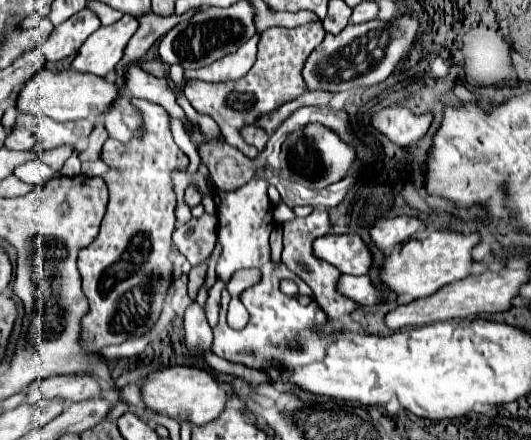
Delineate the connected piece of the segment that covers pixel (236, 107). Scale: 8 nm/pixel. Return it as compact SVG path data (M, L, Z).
M320 20L296 28L272 26L260 34L256 62L244 78L228 82L188 80L184 86L184 94L200 114L208 114L218 122L222 136L230 146L238 148L248 158L256 158L258 150L242 140L240 128L244 124L254 124L262 114L270 114L272 110L280 108L284 102L294 100L306 90L306 84L302 80L302 66L308 54L324 40L324 34L326 32Z

